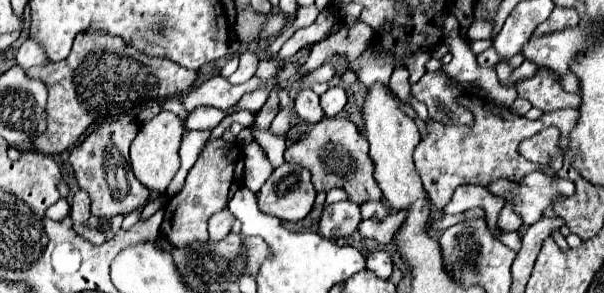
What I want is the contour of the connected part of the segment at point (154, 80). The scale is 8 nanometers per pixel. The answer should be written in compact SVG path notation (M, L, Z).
M83 32L75 36L73 50L65 60L27 70L27 76L41 80L49 92L47 128L35 140L37 150L45 154L69 150L93 122L109 118L115 120L121 114L137 114L147 102L157 102L187 92L197 78L197 72L181 68L167 58L129 50L131 46L119 36Z

